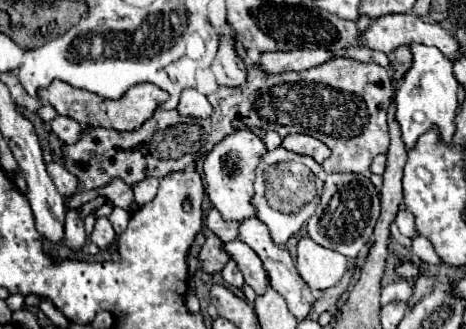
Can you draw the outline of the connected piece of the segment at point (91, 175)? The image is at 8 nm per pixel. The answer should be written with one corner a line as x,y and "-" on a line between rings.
161,110
154,112
153,118
143,124
135,132
117,132
107,128
85,128
81,138
75,144
63,144
65,154
65,170
69,170
79,180
79,190
97,190
107,186
111,180
121,178
125,184
133,186
147,176
165,178
171,172
180,171
193,165
201,153
186,154
176,160
157,160
149,154
149,144
157,130
183,122
183,117
176,110

